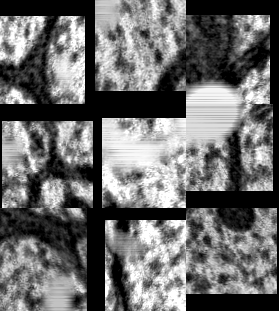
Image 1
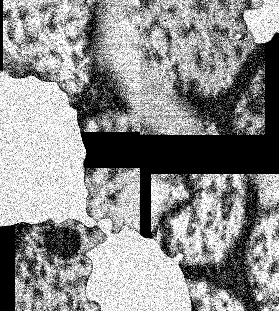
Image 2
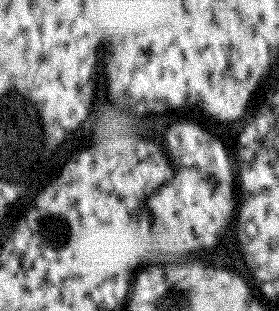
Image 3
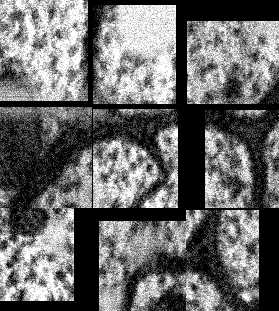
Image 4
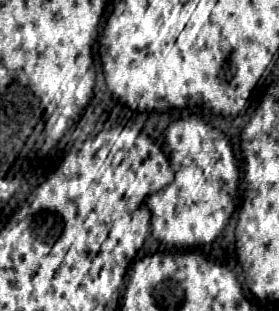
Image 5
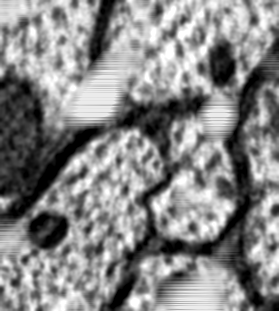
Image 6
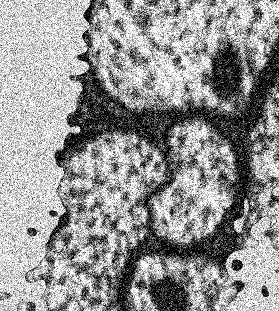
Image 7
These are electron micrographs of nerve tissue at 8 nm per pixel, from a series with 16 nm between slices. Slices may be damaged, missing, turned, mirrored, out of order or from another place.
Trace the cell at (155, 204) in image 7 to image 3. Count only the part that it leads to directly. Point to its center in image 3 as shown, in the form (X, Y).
(193, 212)

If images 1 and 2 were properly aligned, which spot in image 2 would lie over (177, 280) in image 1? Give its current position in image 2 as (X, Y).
(155, 53)

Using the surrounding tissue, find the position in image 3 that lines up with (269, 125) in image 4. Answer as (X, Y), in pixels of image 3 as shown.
(241, 128)

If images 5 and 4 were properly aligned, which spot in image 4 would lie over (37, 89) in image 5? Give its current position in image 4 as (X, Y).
(29, 82)

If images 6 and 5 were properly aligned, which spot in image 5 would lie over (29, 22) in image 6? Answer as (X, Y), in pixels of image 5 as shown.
(26, 26)

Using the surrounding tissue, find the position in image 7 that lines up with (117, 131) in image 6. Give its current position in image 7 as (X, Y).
(112, 136)

